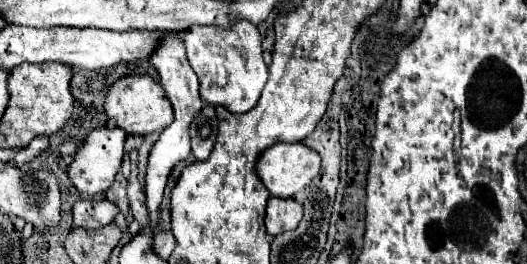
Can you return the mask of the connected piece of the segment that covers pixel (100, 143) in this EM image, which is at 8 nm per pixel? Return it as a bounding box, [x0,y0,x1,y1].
[68,125,126,195]

